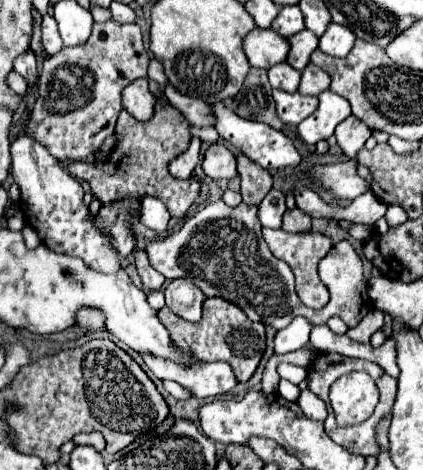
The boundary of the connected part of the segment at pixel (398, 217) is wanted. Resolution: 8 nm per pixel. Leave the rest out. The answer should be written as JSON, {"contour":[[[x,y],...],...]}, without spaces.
{"contour":[[[389,206],[387,214],[385,214],[385,220],[387,220],[389,226],[399,226],[399,224],[407,222],[407,214],[401,206]]]}

